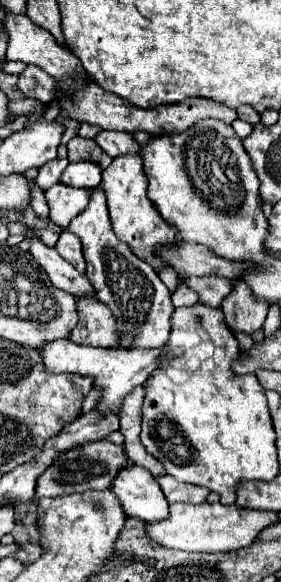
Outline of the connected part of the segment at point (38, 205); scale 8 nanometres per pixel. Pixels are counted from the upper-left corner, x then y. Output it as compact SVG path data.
M35 181L29 183L29 189L31 189L31 207L33 207L33 211L35 211L39 217L49 217L49 207L47 207L47 203L45 203L43 191L37 187Z

